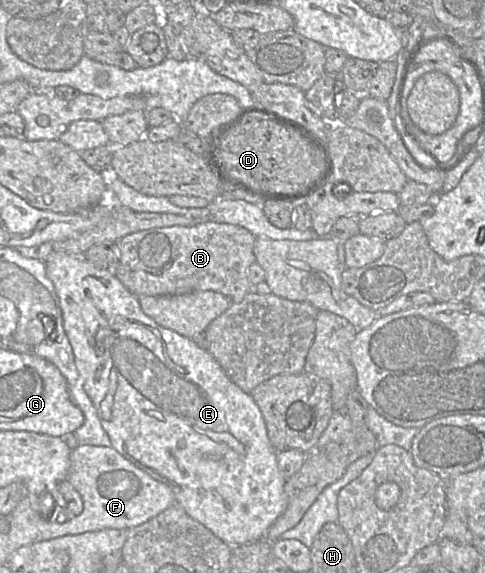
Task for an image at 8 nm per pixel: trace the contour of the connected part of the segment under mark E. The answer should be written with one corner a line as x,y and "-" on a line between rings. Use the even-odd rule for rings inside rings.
51,251
42,261
45,263
47,277
53,283
60,301
64,330
72,346
84,390
97,409
101,425
108,434
112,447
153,479
168,485
174,494
176,504
224,543
233,547
263,540
268,529
287,508
288,498
284,490
287,479
279,469
278,452
271,445
264,417
252,395
238,387
215,358
207,350
196,345
192,338
164,328
147,316
142,311
138,298
115,276
96,268
81,256

